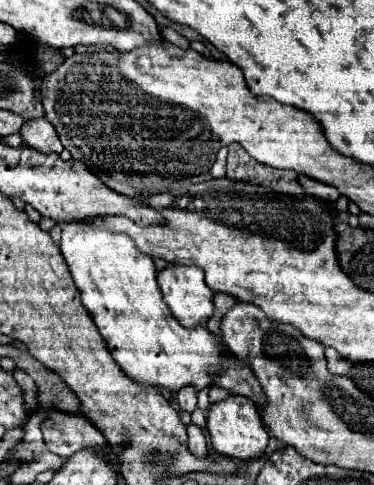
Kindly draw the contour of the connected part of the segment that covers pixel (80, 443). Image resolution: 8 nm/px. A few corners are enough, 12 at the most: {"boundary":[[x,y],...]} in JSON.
{"boundary":[[46,410],[50,452],[70,458],[84,448],[106,450],[102,432],[80,414]]}

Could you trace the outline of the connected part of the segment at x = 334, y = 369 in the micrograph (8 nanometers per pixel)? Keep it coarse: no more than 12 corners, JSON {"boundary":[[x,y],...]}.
{"boundary":[[332,347],[326,348],[328,370],[348,376],[350,362],[346,362]]}

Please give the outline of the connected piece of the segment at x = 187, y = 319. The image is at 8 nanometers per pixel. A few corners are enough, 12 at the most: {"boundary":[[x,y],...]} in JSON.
{"boundary":[[170,264],[156,274],[182,326],[208,322],[214,292],[202,268]]}

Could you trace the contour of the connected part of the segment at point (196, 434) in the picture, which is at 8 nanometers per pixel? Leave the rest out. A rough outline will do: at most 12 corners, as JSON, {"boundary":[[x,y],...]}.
{"boundary":[[196,424],[188,426],[188,444],[194,456],[206,456],[208,442]]}

